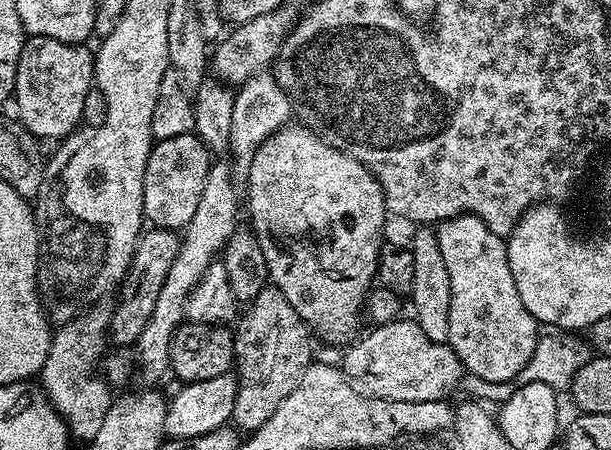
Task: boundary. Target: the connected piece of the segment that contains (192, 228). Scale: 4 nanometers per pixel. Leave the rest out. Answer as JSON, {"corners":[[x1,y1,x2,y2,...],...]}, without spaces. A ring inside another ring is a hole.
{"corners":[[213,162,208,169,206,185,202,185,202,197,198,201,198,210,190,217,188,226,183,228,182,242,178,249,178,257,174,257,174,265,170,265,170,273,166,273,166,281,162,281,162,289,158,293,158,301,154,301,154,313,150,313,150,321,146,321,146,329,136,338,134,344,135,358,138,360,138,375,145,379,145,384,156,385,169,374,169,355,171,341,175,331,185,322,184,310,186,301,198,285,202,273,210,264,217,262,229,237,238,226,236,210,241,210,242,199,236,196,236,187,231,183,234,171,227,162]]}

